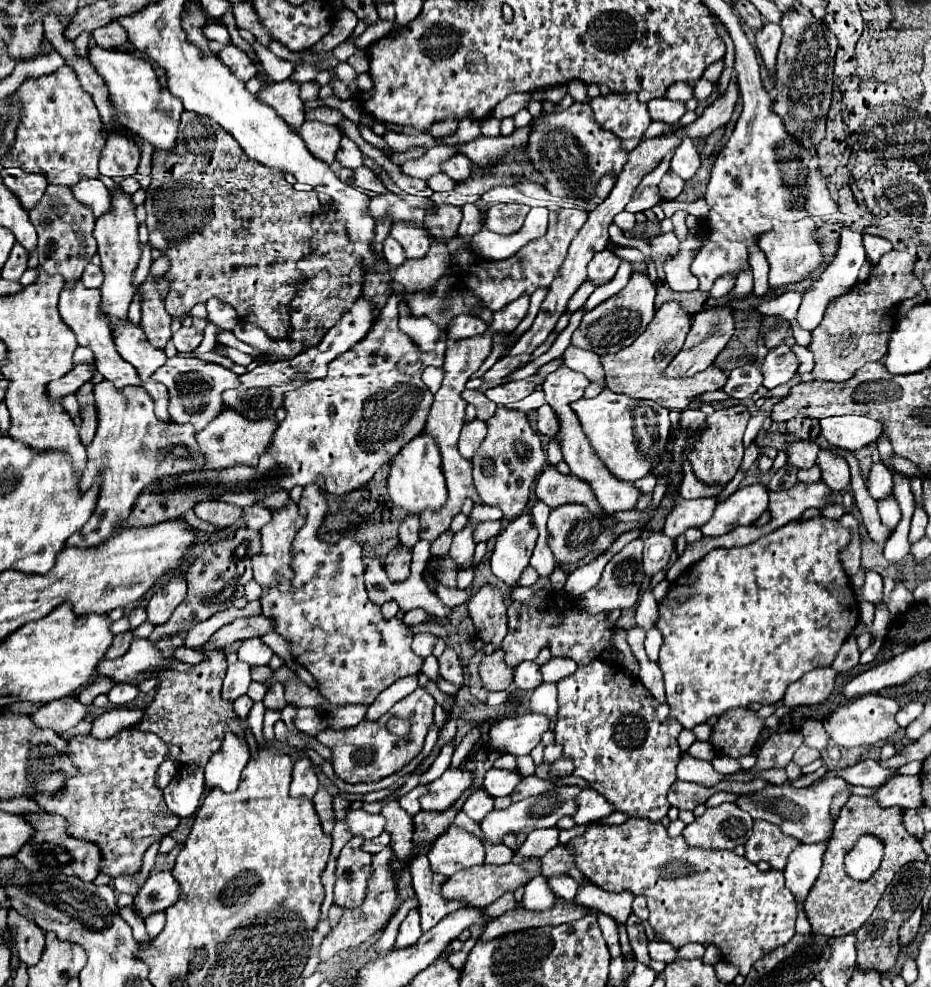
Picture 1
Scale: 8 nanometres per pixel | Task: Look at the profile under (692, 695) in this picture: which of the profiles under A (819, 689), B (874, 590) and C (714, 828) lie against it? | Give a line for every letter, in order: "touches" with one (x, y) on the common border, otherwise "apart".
A: touches (801, 677)
B: touches (854, 592)
C: apart

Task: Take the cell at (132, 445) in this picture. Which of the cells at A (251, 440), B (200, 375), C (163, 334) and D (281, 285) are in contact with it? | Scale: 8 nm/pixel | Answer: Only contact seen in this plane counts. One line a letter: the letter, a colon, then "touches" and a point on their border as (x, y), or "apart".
A: touches (201, 449)
B: touches (185, 423)
C: apart
D: apart

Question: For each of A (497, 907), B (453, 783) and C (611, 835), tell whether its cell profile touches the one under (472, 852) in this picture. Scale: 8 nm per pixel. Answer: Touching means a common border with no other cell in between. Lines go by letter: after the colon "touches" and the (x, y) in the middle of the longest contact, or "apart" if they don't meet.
A: apart
B: apart
C: apart

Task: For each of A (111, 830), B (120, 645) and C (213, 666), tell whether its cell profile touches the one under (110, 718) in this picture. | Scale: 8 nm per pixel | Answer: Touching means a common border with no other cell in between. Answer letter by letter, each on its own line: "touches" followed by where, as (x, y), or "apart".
A: touches (110, 736)
B: apart
C: touches (139, 719)

